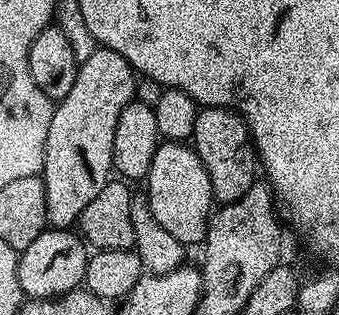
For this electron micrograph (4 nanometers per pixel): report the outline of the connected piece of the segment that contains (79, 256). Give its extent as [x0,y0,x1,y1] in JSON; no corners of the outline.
[19,228,89,299]

